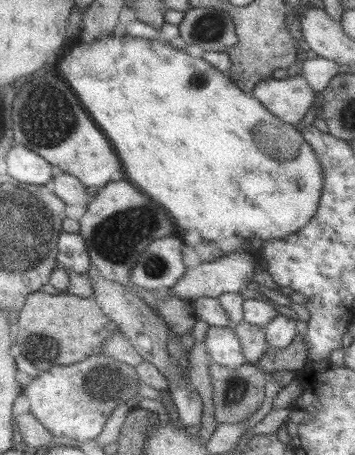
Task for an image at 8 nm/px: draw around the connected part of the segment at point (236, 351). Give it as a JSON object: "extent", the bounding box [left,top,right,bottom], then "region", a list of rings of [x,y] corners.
{"extent":[205,326,247,369],"region":[[[209,326],[205,338],[212,364],[238,369],[247,364],[242,343],[231,326]]]}

